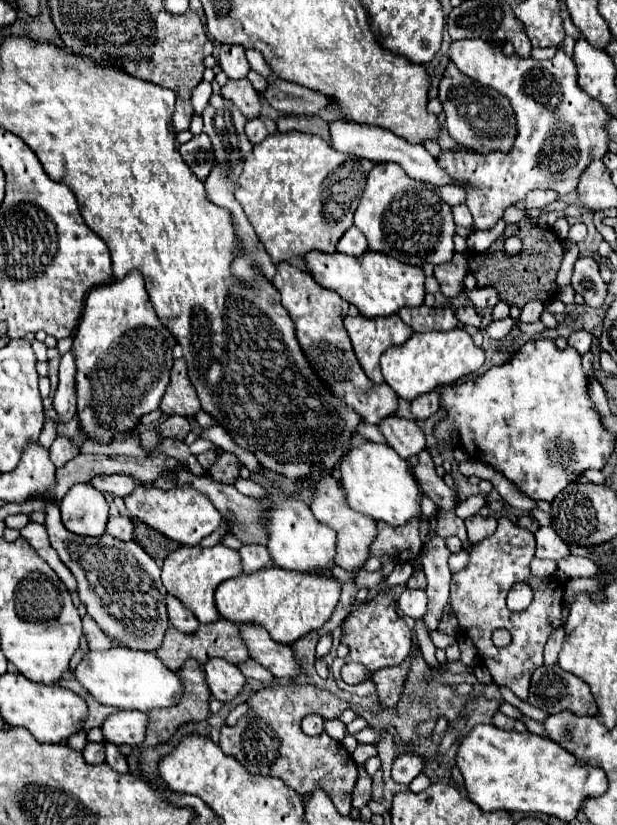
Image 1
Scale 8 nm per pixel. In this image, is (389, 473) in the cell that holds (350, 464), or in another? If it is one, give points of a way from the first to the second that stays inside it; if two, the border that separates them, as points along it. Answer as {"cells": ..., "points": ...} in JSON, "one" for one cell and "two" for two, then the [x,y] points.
{"cells":"one","points":[[368,477]]}

